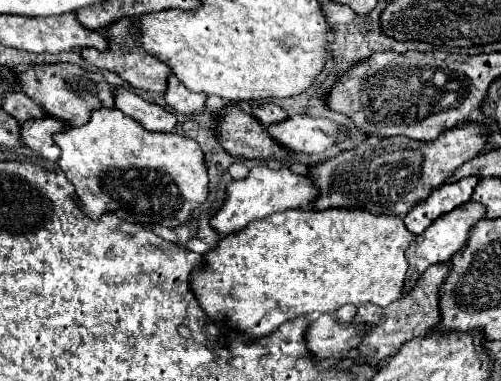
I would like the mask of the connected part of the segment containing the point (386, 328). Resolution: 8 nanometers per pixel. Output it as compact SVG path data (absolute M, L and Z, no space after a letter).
M449 263L433 265L429 267L417 281L417 285L405 293L401 299L393 301L393 305L379 307L379 305L361 305L357 311L357 317L353 323L365 323L369 325L369 337L359 345L361 361L369 363L381 363L383 359L395 355L403 343L427 335L433 327L437 327L437 321L441 321L441 311L439 311L439 297L441 297L441 285L445 283L449 275Z

